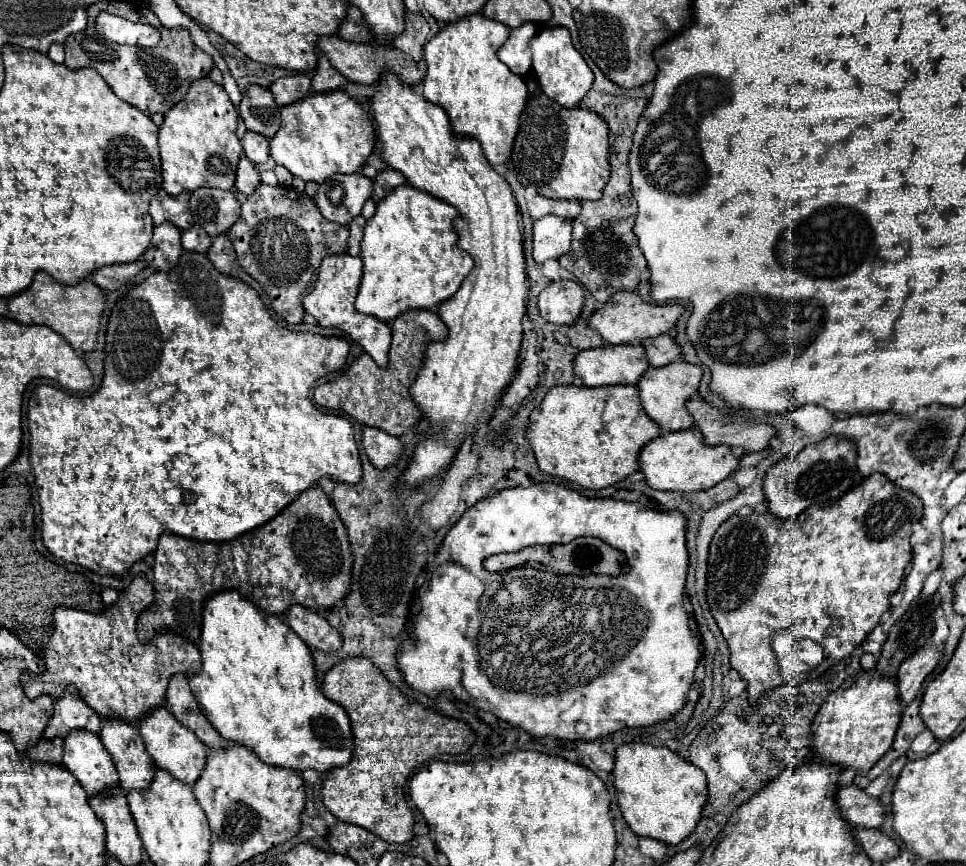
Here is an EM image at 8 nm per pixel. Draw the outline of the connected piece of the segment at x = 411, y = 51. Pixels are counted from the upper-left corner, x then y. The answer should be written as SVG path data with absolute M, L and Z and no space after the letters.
M408 10L406 14L406 30L392 40L392 46L406 52L414 62L420 62L424 56L424 44L428 36L428 22L420 14L412 14Z

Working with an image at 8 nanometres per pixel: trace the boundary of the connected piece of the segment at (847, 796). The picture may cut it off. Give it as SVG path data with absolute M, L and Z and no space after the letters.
M850 784L846 788L838 788L836 802L842 818L850 826L862 826L862 828L880 828L884 820L884 808L880 806L878 798L866 796L864 790Z

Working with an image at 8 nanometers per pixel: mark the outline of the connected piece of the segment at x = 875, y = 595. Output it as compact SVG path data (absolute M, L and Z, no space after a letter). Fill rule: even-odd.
M870 474L862 484L848 490L830 506L812 506L794 520L778 520L766 512L732 516L722 522L710 542L706 600L728 642L730 666L738 670L740 678L748 684L748 702L756 702L766 690L776 686L788 682L802 684L818 678L866 640L880 624L880 616L888 610L888 596L902 584L904 566L912 560L910 528L920 520L920 514L922 502L912 492L896 490L884 474ZM798 640L812 640L824 648L824 660L818 668L802 672L794 654L794 642ZM780 650L788 654L782 658Z

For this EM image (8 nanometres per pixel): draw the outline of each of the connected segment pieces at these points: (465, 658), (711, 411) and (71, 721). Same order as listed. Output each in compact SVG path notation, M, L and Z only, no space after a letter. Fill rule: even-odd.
M554 482L532 484L528 488L522 488L522 486L506 488L506 490L494 492L492 496L482 498L480 502L476 502L472 508L468 508L462 514L462 518L444 536L442 546L434 558L434 566L436 568L434 568L432 578L428 578L426 592L420 594L420 612L416 616L412 616L412 620L410 620L414 638L404 638L396 652L398 668L400 668L402 676L406 678L406 684L412 690L418 690L430 698L436 698L448 690L454 694L454 698L458 698L466 704L472 704L474 708L488 710L496 718L500 718L512 726L518 726L532 736L540 736L540 738L552 736L552 738L560 738L560 740L594 740L598 736L612 734L624 726L628 726L628 728L650 726L650 724L668 720L672 714L676 714L684 706L686 694L692 686L694 670L698 666L702 652L700 652L698 638L692 636L692 632L688 630L688 614L682 606L682 592L684 592L686 570L688 570L688 552L686 552L686 520L680 512L656 512L656 510L648 510L648 508L636 508L636 502L614 500L614 498L586 498L586 496L580 496L574 490L554 484ZM578 536L600 538L606 544L610 544L612 548L624 552L628 558L630 572L620 574L620 576L604 576L604 574L554 576L554 574L550 574L550 578L546 578L546 584L540 584L542 580L524 582L524 578L518 574L514 578L502 578L500 574L488 572L482 564L486 560L486 556L492 556L496 552L516 552L530 544L568 542ZM444 564L456 564L452 576L448 576L448 570L446 570L446 576L436 574L436 570L442 570Z
M700 398L690 400L686 404L686 410L692 414L694 428L702 432L704 444L708 446L726 444L730 448L742 448L746 452L760 452L774 436L774 428L770 424L724 416Z
M68 686L62 692L62 696L54 700L54 714L48 726L44 728L44 736L64 738L74 728L82 728L98 734L100 726L102 726L102 718L82 698L78 698L78 692L74 686Z

